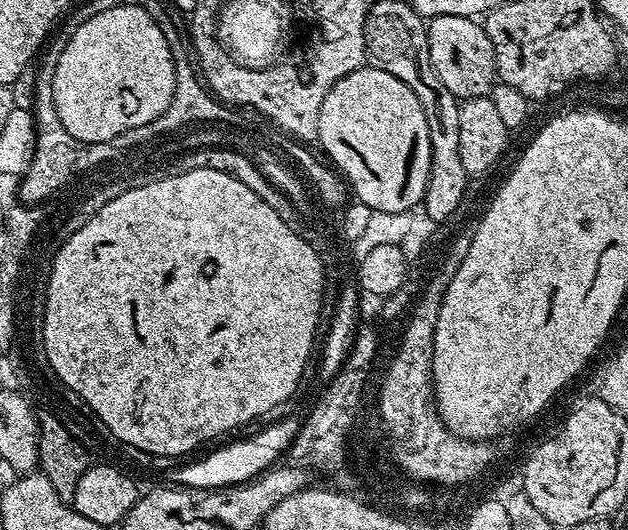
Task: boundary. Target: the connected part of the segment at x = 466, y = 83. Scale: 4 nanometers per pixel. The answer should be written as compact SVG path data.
M437 17L427 23L427 36L429 37L429 61L433 61L433 69L441 81L441 85L445 85L445 89L449 89L449 93L453 93L455 98L460 101L490 96L491 88L497 82L495 54L482 22L465 17Z

